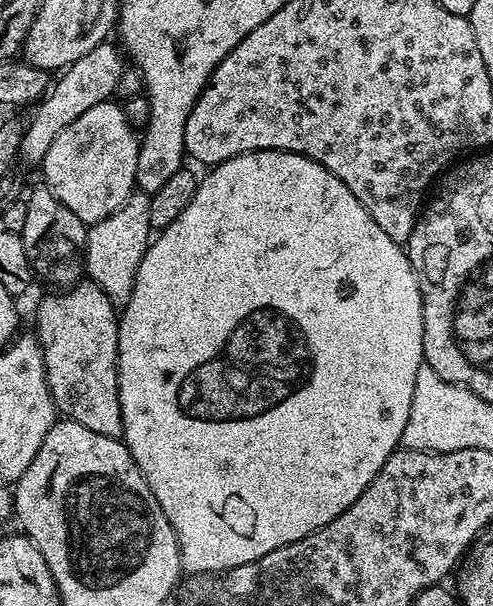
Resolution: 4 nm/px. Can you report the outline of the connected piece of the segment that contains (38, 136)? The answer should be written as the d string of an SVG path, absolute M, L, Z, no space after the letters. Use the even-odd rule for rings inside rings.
M105 41L90 49L86 57L78 57L78 61L59 72L57 79L60 80L57 83L55 80L44 98L35 104L36 112L24 127L24 136L20 138L19 162L36 168L43 164L46 153L50 153L50 145L54 145L54 137L58 137L58 133L62 133L62 129L66 129L70 121L78 121L78 117L82 117L86 109L94 109L94 105L107 103L117 94L119 78L125 68L126 59L121 48L115 42Z

